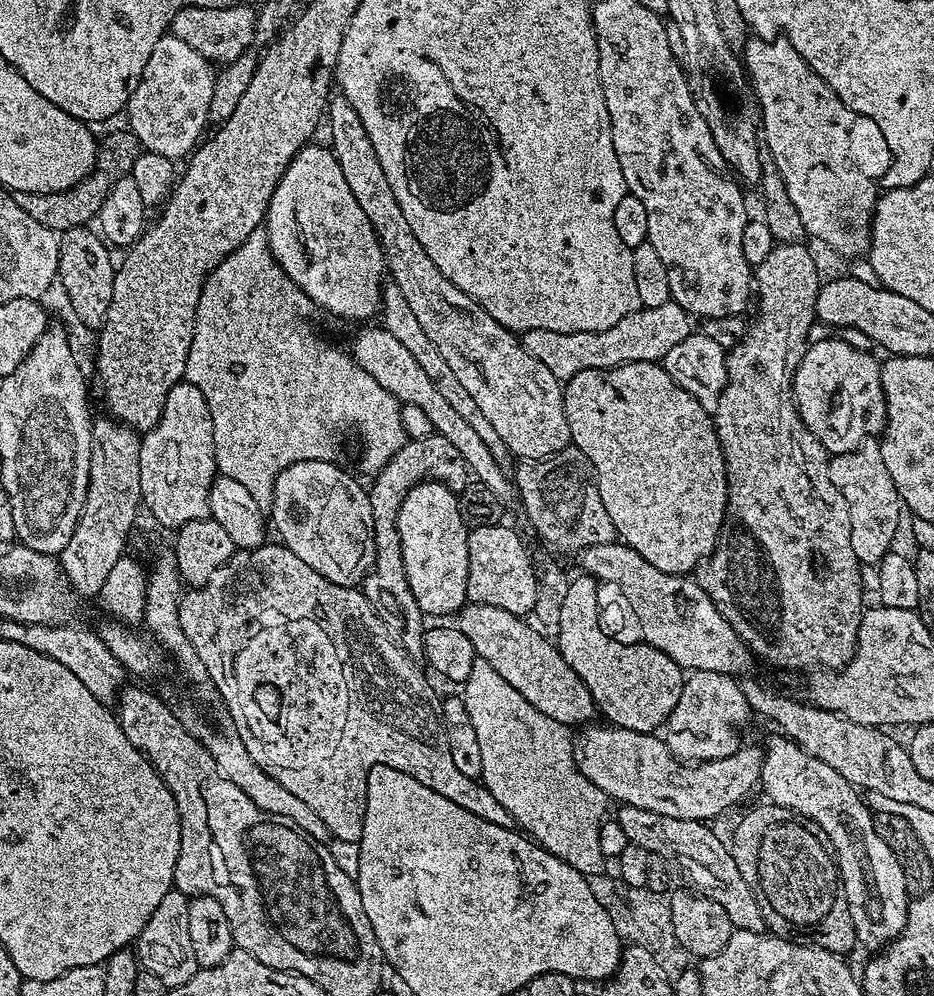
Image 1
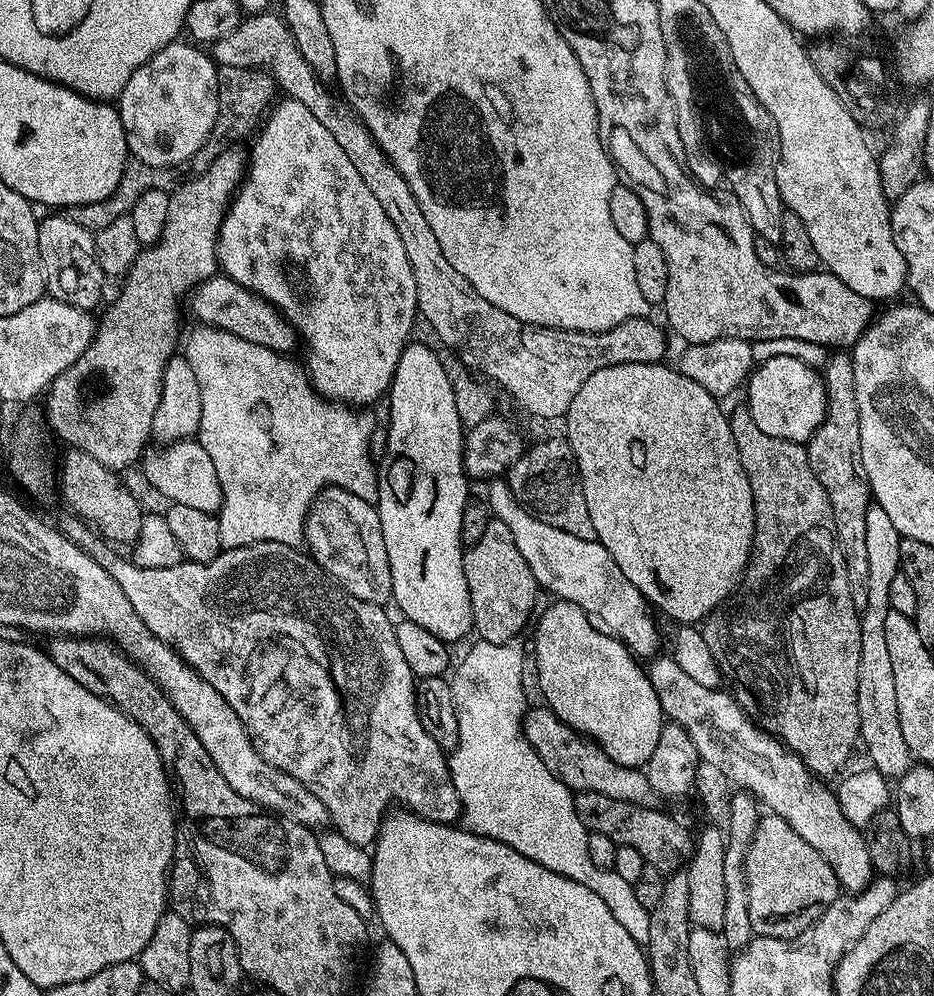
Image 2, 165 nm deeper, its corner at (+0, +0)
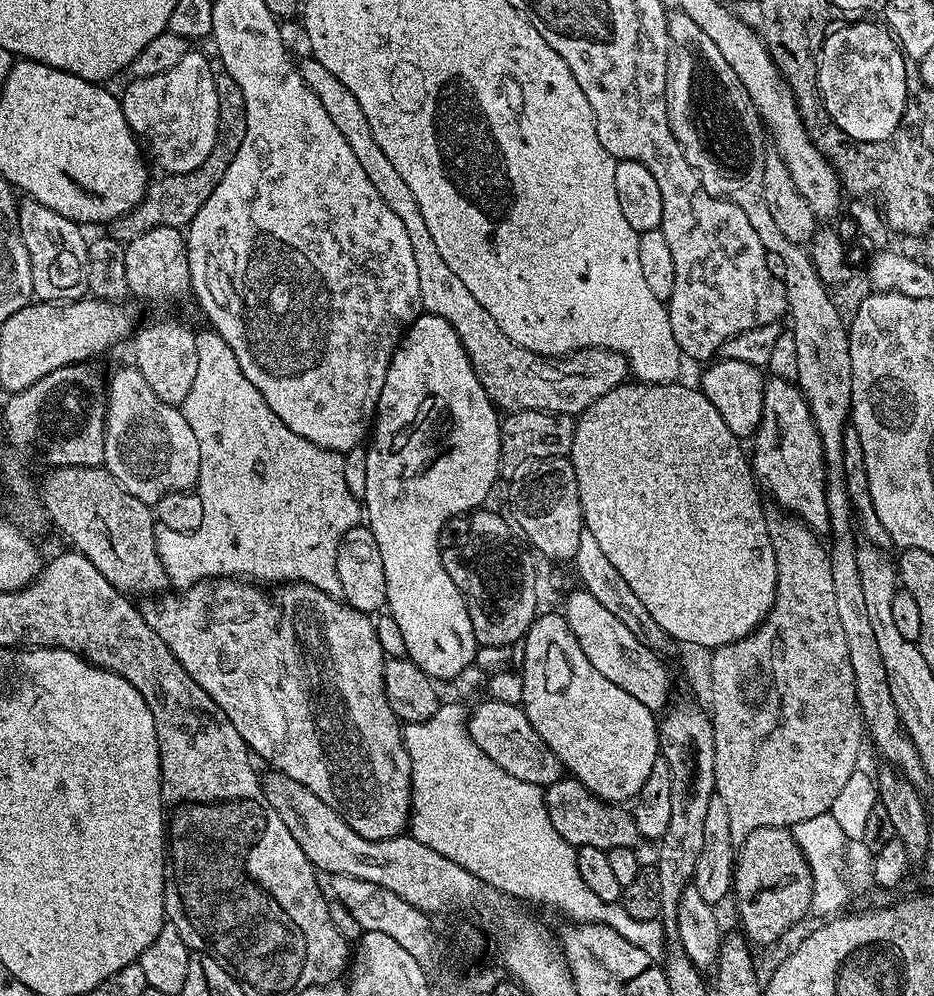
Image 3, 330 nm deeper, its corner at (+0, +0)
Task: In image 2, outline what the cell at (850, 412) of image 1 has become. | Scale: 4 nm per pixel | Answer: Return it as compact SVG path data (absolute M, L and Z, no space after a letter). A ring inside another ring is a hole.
M774 357L757 363L746 381L747 388L746 407L750 418L754 418L754 426L758 426L762 434L770 434L770 438L782 438L795 444L807 445L808 439L816 433L816 427L824 421L828 409L828 392L824 388L823 375L815 367L799 361L798 358Z

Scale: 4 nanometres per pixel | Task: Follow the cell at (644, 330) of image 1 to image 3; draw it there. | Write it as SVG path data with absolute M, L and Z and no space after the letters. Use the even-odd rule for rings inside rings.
M305 58L304 61L299 61L298 67L302 78L310 86L310 90L314 90L314 94L322 102L322 106L326 106L326 114L330 114L334 126L338 126L342 138L346 138L346 142L350 142L350 150L354 150L354 158L358 158L363 172L366 173L366 178L370 178L370 183L373 184L374 190L378 190L382 202L386 202L386 206L390 206L390 210L394 210L394 214L398 214L402 226L406 226L406 235L410 237L410 246L414 249L414 263L418 266L418 290L420 291L420 303L423 311L430 316L446 318L446 322L450 322L450 326L454 326L454 334L458 334L458 338L470 358L470 366L474 370L474 374L478 374L478 382L482 382L482 390L486 390L486 394L493 402L499 405L505 413L519 412L529 408L539 412L550 412L557 416L575 417L577 414L585 412L598 398L602 398L602 394L610 394L610 390L614 390L619 384L625 383L629 379L627 358L621 352L612 352L609 348L583 348L580 352L574 352L570 356L553 358L539 356L514 342L510 342L510 338L506 338L506 334L502 334L502 330L498 330L498 322L494 322L494 318L490 318L490 314L486 314L486 306L482 306L478 302L478 298L474 298L474 294L470 294L470 290L466 290L462 278L458 278L458 274L454 274L454 270L450 270L450 265L444 261L442 254L438 254L438 246L434 243L434 237L426 227L426 218L422 218L422 210L418 206L410 186L406 186L402 174L398 174L398 170L394 170L390 158L386 158L386 154L382 154L382 146L378 146L378 142L374 142L374 130L370 130L370 122L366 122L366 114L362 114L362 106L358 106L358 100L354 98L354 94L350 94L350 90L346 90L346 86L342 86L342 82L338 82L338 78L334 78L334 74L330 74L330 70L326 70L326 66L322 66L317 60Z

